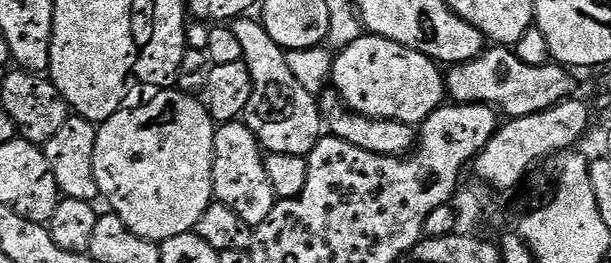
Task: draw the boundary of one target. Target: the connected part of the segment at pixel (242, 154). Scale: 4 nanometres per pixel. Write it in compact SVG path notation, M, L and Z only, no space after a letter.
M236 120L216 125L213 140L213 195L214 201L225 204L237 212L241 220L251 227L260 226L276 204L275 189L269 184L269 172L265 172L265 151L246 121Z

